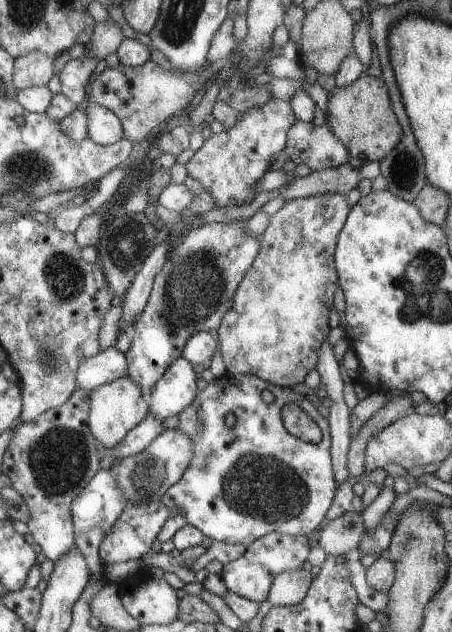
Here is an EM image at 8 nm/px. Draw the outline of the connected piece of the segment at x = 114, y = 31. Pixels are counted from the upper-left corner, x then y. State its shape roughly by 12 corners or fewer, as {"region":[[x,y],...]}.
{"region":[[111,18],[95,22],[85,55],[106,59],[124,40]]}

